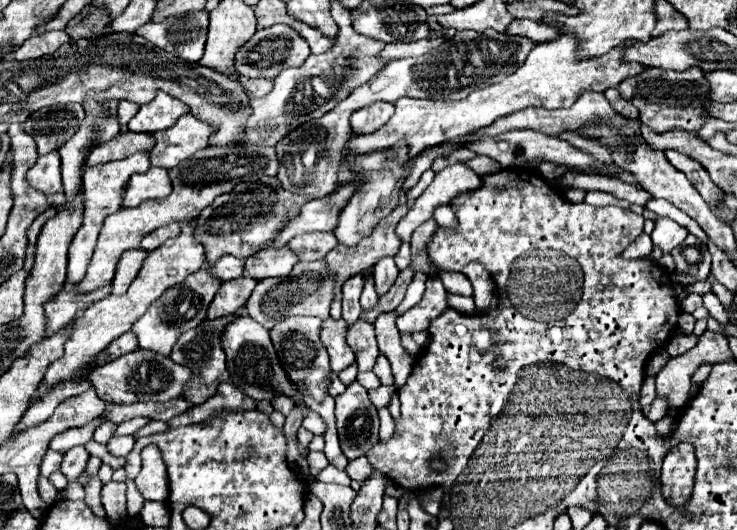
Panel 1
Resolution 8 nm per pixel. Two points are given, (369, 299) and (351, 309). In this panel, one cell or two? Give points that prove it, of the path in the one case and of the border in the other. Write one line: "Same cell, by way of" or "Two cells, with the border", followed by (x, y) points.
Two cells, with the border (363, 311), (360, 304), (360, 296), (362, 295), (365, 286), (366, 277)

